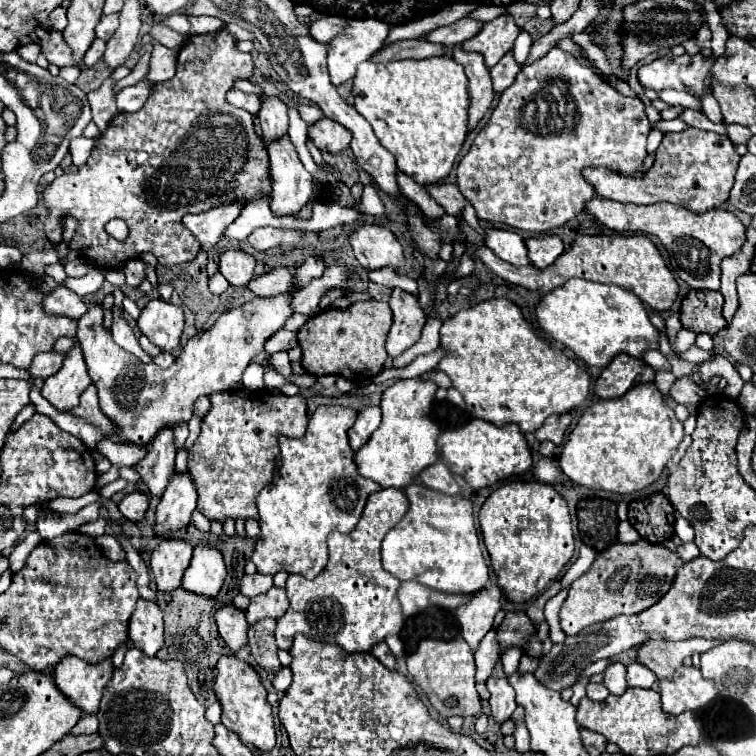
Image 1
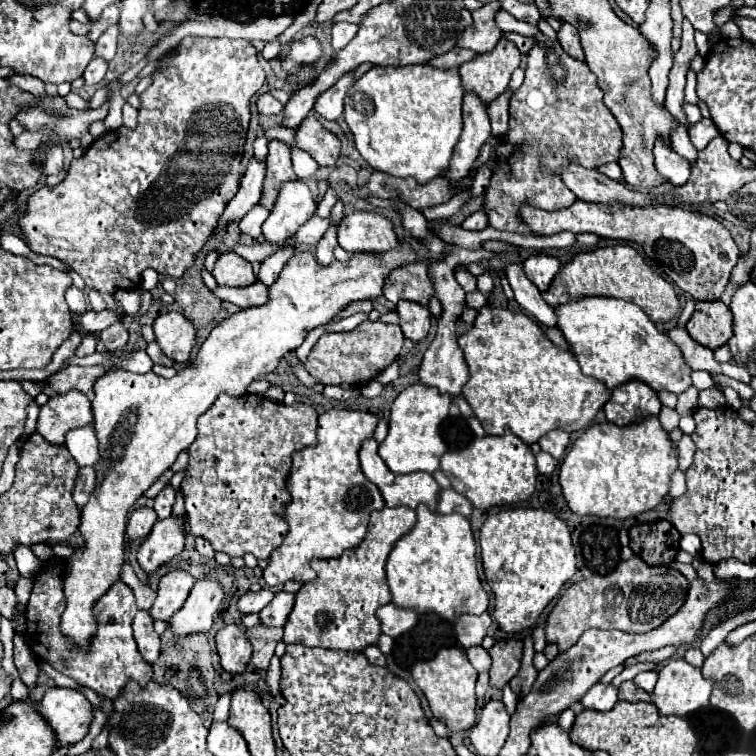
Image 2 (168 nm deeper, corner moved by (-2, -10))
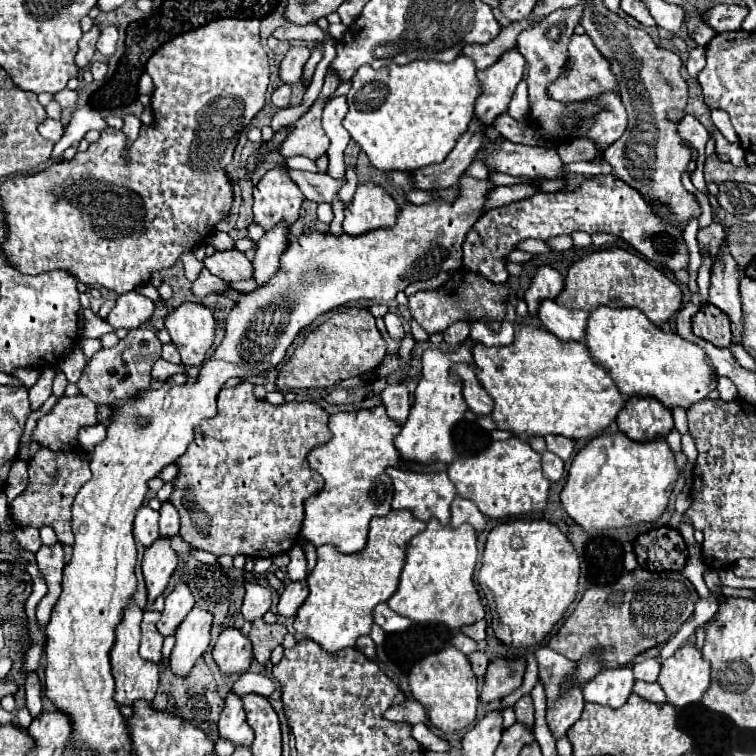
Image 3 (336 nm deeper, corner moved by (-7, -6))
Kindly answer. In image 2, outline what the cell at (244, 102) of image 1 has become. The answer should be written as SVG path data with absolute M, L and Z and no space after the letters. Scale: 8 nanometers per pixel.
M261 94L261 96L257 98L255 106L257 106L257 112L259 112L259 114L279 114L279 112L283 110L283 104L277 102L271 94Z

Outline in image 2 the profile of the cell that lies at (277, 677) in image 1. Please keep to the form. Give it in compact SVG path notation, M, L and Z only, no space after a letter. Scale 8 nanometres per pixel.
M273 656L271 658L271 666L267 670L267 688L271 692L271 696L281 696L281 666L279 666L279 658Z

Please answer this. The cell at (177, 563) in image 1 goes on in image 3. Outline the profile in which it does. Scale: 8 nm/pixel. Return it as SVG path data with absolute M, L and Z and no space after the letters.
M178 584L174 592L166 596L166 608L158 622L158 632L162 636L174 636L182 620L192 610L192 606L194 606L194 598L192 598L190 588L186 584Z

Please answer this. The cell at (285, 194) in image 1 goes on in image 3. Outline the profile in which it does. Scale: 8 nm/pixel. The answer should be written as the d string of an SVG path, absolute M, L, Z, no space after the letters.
M274 226L274 230L266 232L258 240L256 256L252 260L252 268L254 268L252 278L256 280L258 288L264 286L276 274L280 254L286 248L286 240L288 240L288 228L286 226Z

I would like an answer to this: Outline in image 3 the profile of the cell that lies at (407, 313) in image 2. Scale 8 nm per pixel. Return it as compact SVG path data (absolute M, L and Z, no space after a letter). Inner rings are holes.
M455 270L447 281L449 285L442 286L440 290L420 290L414 296L410 296L410 312L418 324L428 334L446 332L450 324L454 322L478 322L484 320L492 332L500 330L500 324L506 316L506 302L510 296L508 284L494 284L488 278L484 278L478 272L470 270ZM449 287L449 290L448 290Z

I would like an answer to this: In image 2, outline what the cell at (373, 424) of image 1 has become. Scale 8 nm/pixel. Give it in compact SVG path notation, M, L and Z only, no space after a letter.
M367 438L359 450L359 462L361 462L361 470L363 474L375 484L379 486L387 506L399 506L399 504L405 504L409 508L417 508L419 504L427 504L431 510L435 510L437 506L437 494L439 494L439 484L435 482L435 478L431 474L426 472L413 472L411 474L405 474L405 476L399 476L394 474L385 466L385 462L381 462L379 454L377 454L377 440L375 438Z

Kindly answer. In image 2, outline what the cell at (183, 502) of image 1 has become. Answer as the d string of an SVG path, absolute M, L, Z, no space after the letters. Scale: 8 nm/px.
M187 514L169 516L157 520L151 534L145 538L137 552L137 560L147 574L153 574L161 564L177 556L185 546L187 534Z

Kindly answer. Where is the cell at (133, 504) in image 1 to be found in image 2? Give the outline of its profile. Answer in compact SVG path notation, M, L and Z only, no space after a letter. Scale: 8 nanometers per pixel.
M141 506L141 508L133 510L127 520L127 536L131 540L145 538L151 532L155 520L157 520L157 512L149 506Z

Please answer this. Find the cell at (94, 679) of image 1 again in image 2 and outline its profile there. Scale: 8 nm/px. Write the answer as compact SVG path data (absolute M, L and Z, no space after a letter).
M47 688L37 710L53 726L59 746L83 740L93 722L95 706L81 690L73 688Z

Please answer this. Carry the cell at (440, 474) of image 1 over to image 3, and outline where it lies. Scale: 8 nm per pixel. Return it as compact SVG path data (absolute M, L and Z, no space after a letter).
M454 498L454 502L452 502L452 522L450 522L450 526L458 528L460 524L470 524L476 532L482 532L484 526L486 526L486 520L484 520L482 512L480 512L470 500Z

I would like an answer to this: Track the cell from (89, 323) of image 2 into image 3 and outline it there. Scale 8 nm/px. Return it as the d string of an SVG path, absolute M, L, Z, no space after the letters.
M132 290L132 292L126 292L126 294L118 296L116 306L108 314L108 322L116 330L118 328L134 330L134 328L142 326L144 322L148 322L152 312L154 312L154 302Z

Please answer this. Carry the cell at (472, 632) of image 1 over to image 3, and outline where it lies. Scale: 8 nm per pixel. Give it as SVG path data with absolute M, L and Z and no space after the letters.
M478 620L478 622L474 622L474 626L464 626L462 632L466 636L470 636L472 640L480 642L480 640L486 638L486 620Z

